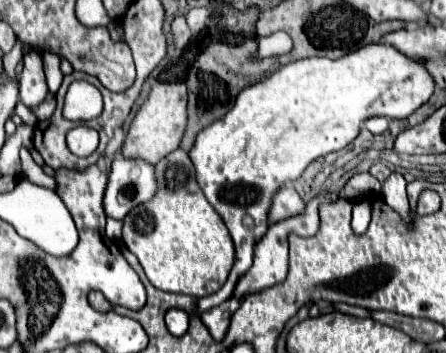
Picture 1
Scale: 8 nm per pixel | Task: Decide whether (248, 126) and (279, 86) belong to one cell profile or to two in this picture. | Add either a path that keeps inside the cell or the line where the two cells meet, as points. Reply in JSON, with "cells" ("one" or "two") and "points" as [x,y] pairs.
{"cells":"one","points":[[249,126]]}

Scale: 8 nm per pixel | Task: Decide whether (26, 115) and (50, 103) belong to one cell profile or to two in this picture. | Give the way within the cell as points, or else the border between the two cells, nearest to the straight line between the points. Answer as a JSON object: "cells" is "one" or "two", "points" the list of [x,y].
{"cells":"two","points":[[32,109],[36,117],[38,118],[39,122]]}

